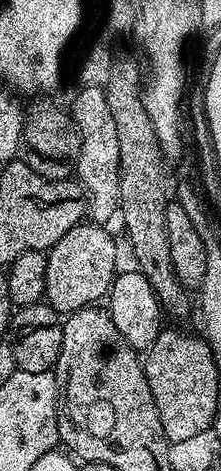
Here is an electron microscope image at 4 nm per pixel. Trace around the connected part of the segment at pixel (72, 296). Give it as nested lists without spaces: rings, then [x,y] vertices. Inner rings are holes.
[[[82,223],[71,227],[59,243],[55,243],[45,253],[47,259],[47,279],[44,300],[62,315],[68,315],[96,306],[97,301],[108,294],[113,286],[113,278],[119,272],[117,266],[117,241],[101,223]]]

